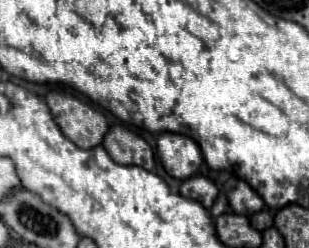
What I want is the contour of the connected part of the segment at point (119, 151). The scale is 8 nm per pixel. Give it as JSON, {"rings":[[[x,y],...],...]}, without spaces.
{"rings":[[[113,125],[103,139],[103,145],[119,165],[137,165],[147,171],[155,169],[155,157],[149,143],[127,127]]]}

